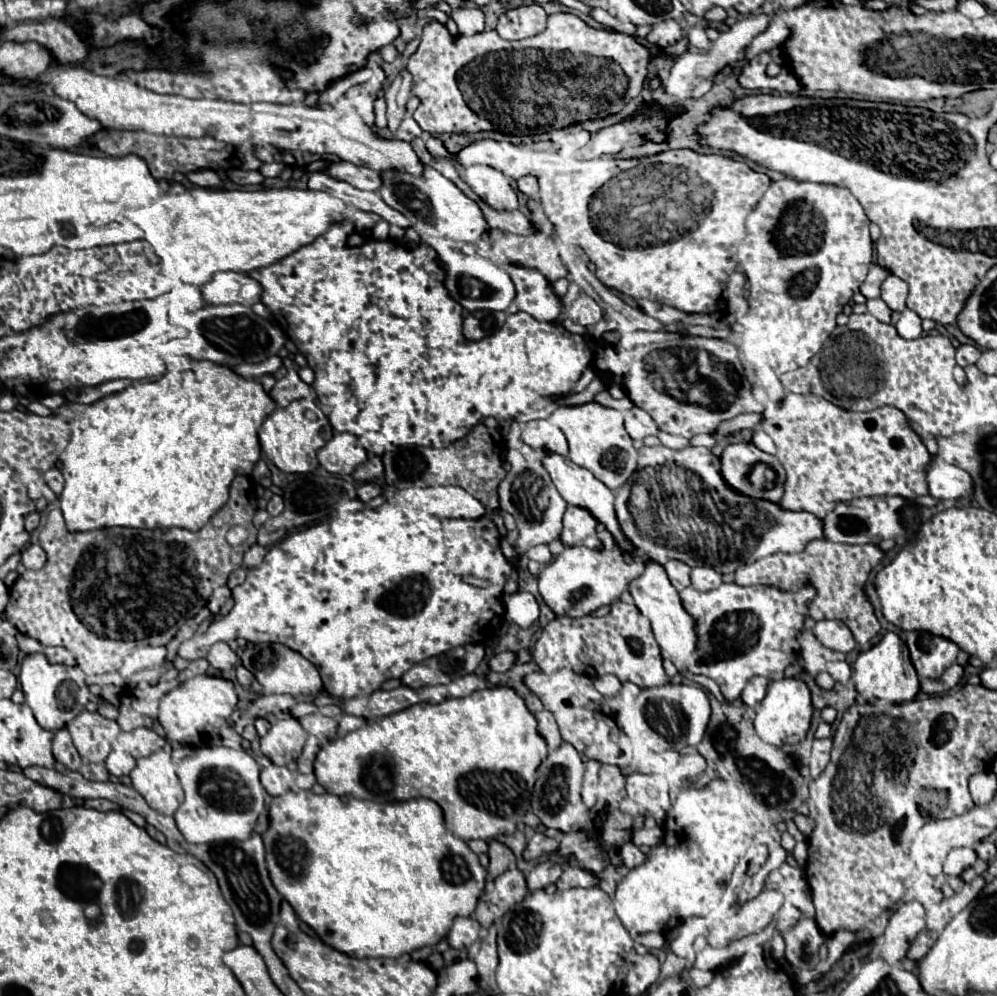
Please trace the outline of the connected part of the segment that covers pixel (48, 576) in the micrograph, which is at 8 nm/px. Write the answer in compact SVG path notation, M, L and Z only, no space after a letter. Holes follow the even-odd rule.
M235 476L233 484L231 484L231 496L229 496L229 502L219 510L219 516L223 520L223 526L213 526L211 522L205 524L201 530L197 532L191 532L191 530L185 530L185 528L157 528L157 530L135 530L135 528L101 528L101 530L91 530L91 532L69 532L65 528L65 520L63 520L63 514L59 512L59 508L53 508L49 514L47 514L47 524L41 528L39 532L39 544L41 548L47 552L47 564L41 568L41 570L29 570L29 572L23 572L15 584L11 586L11 600L5 608L5 612L1 614L5 620L13 622L17 626L17 630L25 636L31 636L35 640L39 640L43 646L65 646L77 660L77 664L85 670L91 670L95 674L105 674L105 672L115 672L121 668L123 660L127 658L129 650L139 646L139 644L149 644L149 646L165 646L171 642L171 638L177 634L177 630L187 622L187 614L197 614L199 612L199 606L203 608L207 604L207 600L203 600L201 596L211 596L211 592L217 588L217 586L225 586L227 584L227 578L229 574L241 566L243 562L243 554L249 546L253 546L257 542L257 528L251 524L251 518L255 514L255 504L253 504L253 496L251 496L251 478L249 476ZM233 526L243 526L247 532L249 532L249 540L247 544L241 544L241 546L231 546L227 542L227 532L233 528ZM115 594L129 594L127 600L119 600ZM107 618L115 620L115 628L107 626Z

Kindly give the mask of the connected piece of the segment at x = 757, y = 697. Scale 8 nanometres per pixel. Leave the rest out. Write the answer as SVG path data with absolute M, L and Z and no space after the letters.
M753 676L749 682L747 682L747 686L743 688L743 692L741 692L741 698L743 698L743 702L747 704L747 706L757 706L761 700L763 700L763 696L767 694L767 686L769 686L769 680L767 678L763 678L763 676Z

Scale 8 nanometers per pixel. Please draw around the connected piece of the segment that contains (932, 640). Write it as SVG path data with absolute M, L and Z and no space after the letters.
M907 632L905 642L911 652L911 662L921 680L937 680L945 668L957 660L959 646L941 636L927 632Z

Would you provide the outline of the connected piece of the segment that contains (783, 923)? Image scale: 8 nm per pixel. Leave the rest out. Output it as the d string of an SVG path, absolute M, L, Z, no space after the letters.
M783 904L781 906L781 910L779 910L779 920L777 920L777 930L781 932L781 934L785 934L799 918L801 918L803 914L795 908L795 906L791 906L791 904Z

